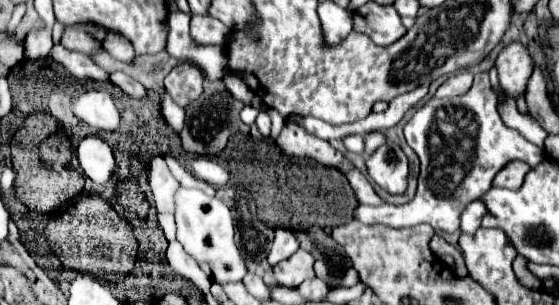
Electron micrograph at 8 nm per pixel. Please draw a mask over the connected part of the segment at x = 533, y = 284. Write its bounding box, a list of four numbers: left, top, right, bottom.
[514,256,542,288]

